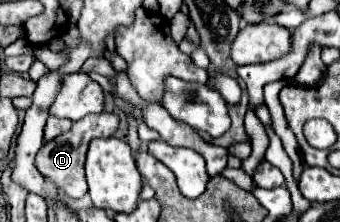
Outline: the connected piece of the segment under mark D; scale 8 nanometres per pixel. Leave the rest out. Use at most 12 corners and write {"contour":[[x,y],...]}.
{"contour":[[114,113],[88,115],[46,141],[36,169],[70,199],[88,193],[88,143],[112,137]]}

